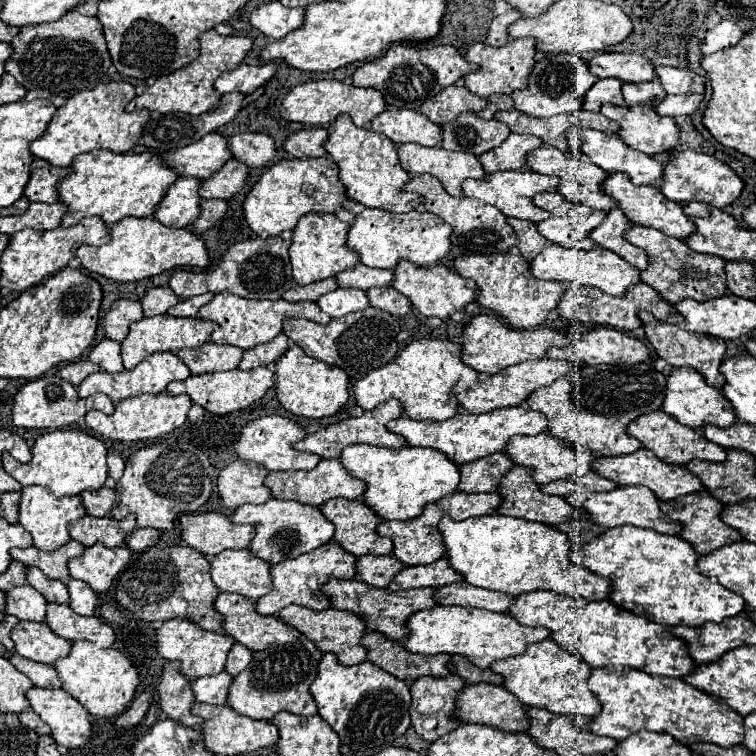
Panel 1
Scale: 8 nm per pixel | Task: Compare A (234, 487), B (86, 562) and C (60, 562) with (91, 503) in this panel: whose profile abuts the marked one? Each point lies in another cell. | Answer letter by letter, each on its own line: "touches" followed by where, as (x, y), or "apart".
A: apart
B: apart
C: apart

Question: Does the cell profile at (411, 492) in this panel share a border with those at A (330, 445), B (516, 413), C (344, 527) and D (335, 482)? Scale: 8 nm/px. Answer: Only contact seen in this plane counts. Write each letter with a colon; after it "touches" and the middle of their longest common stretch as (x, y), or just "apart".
A: touches (372, 444)
B: touches (436, 450)
C: touches (373, 509)
D: touches (354, 476)

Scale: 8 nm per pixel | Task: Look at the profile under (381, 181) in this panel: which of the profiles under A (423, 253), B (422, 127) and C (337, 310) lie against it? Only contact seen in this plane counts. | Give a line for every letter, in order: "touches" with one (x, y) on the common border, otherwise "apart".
A: touches (394, 211)
B: touches (385, 135)
C: apart

